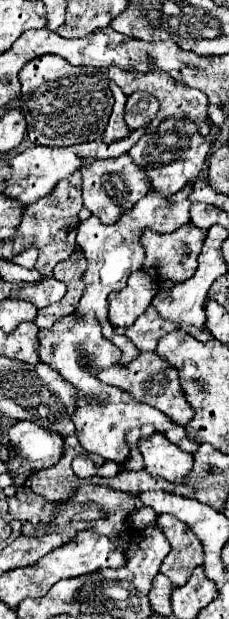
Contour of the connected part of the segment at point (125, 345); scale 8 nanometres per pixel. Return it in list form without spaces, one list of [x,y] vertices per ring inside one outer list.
[[[189,185],[189,187],[183,187],[181,191],[177,191],[177,193],[171,195],[171,197],[161,197],[161,195],[149,191],[135,207],[131,207],[129,211],[125,211],[115,223],[105,225],[105,223],[101,223],[97,217],[89,217],[89,219],[85,219],[85,221],[79,225],[79,229],[77,229],[77,245],[83,249],[83,253],[85,253],[85,257],[87,257],[87,271],[85,271],[83,277],[81,277],[81,279],[85,281],[83,297],[79,299],[79,303],[75,305],[75,311],[73,311],[71,315],[73,315],[73,317],[85,317],[89,311],[93,311],[95,319],[97,319],[97,321],[101,323],[101,327],[103,327],[103,337],[109,339],[111,343],[115,343],[115,345],[121,349],[121,361],[119,361],[119,365],[129,363],[129,361],[135,359],[141,351],[135,347],[135,343],[133,343],[131,339],[127,339],[127,335],[117,333],[117,331],[113,329],[113,325],[109,323],[109,319],[107,319],[107,295],[109,295],[111,291],[123,289],[125,283],[127,283],[127,277],[129,277],[133,271],[139,271],[139,269],[141,269],[143,259],[145,259],[145,251],[141,249],[141,233],[143,233],[143,229],[149,228],[161,234],[165,234],[172,233],[181,227],[181,225],[189,223],[189,205],[191,205],[191,203],[187,201],[189,191],[191,191],[191,185]]]

